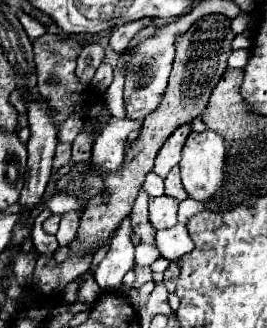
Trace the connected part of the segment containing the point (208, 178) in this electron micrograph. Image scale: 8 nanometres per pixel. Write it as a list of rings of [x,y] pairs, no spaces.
[[[192,131],[182,149],[182,185],[188,197],[210,201],[224,181],[224,139],[214,131]]]

